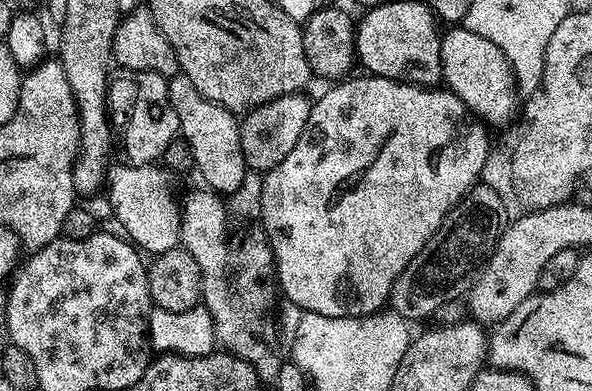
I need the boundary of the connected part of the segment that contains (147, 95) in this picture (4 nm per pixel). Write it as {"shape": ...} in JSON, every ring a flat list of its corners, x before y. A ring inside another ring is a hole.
{"shape":[[124,71,119,75,123,76,116,80,114,77,107,89,107,102,115,102,113,106,121,106,125,114,129,114,127,118,111,120,117,154,125,154,122,163,129,168,154,165,162,157,165,146,180,135,177,110,173,110,173,102,169,102,168,77,156,72]]}

